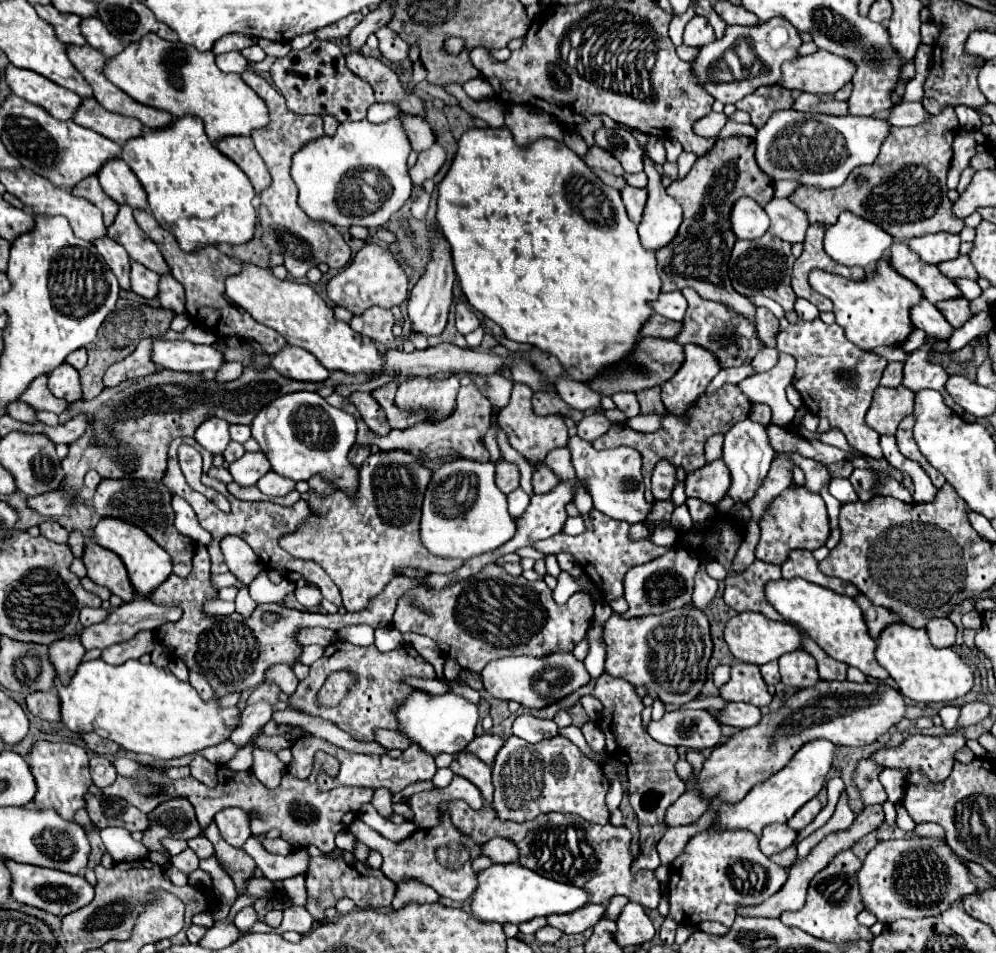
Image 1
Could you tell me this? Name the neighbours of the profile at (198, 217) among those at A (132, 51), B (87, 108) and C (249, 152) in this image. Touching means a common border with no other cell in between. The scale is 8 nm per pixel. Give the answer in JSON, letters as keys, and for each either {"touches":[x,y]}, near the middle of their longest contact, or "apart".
{"A":{"touches":[201,120]},"B":{"touches":[132,136]},"C":{"touches":[237,166]}}

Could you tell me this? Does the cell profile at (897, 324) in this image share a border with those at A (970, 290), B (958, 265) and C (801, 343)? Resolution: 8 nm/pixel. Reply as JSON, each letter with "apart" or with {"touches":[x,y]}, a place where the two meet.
{"A":"apart","B":"apart","C":{"touches":[850,340]}}

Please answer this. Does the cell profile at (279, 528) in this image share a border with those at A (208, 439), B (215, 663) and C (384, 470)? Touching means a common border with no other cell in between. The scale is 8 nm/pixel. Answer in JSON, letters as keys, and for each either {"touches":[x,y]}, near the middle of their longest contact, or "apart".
{"A":{"touches":[202,446]},"B":{"touches":[209,560]},"C":{"touches":[309,559]}}

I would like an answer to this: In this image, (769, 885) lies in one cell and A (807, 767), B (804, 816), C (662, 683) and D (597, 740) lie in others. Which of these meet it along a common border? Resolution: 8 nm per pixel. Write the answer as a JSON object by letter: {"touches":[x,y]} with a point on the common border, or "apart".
{"A":{"touches":[736,828]},"B":"apart","C":"apart","D":"apart"}

